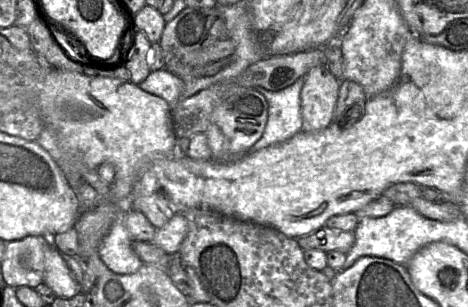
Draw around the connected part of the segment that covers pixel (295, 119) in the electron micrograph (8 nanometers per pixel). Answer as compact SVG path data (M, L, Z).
M305 77L278 91L255 87L267 100L268 121L261 138L247 151L256 152L271 145L283 143L304 130L301 110L301 90Z

